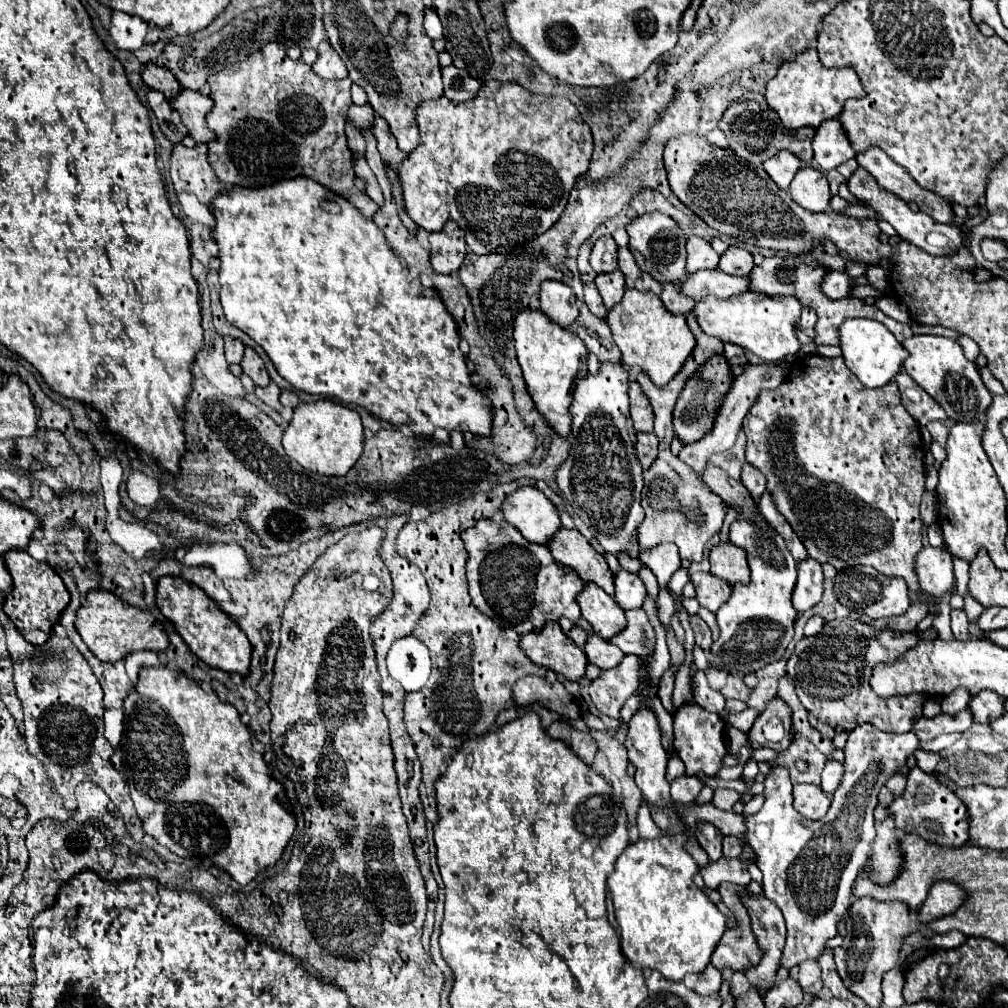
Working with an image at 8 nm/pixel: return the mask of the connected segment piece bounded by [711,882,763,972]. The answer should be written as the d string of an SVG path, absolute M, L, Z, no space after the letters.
M723 882L719 886L719 892L723 896L723 902L735 912L737 916L737 928L735 930L725 930L717 950L711 956L711 962L721 970L725 966L733 968L735 972L747 968L747 966L755 966L755 962L761 960L761 950L755 942L755 936L751 932L749 926L749 914L747 908L743 906L739 892L745 892L745 888Z

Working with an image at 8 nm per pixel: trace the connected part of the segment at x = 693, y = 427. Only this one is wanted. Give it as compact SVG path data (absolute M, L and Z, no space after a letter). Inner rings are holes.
M717 354L715 358L711 358L711 362L707 362L707 366L699 368L699 374L691 374L683 394L679 394L679 402L675 404L675 414L673 414L675 434L683 440L683 444L697 442L699 438L703 438L703 434L711 432L715 414L719 412L719 406L723 404L727 390L731 390L731 382L733 382L733 372L725 354Z

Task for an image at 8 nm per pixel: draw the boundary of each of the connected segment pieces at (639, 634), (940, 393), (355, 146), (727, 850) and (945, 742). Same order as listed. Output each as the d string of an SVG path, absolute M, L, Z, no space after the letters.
M643 608L627 610L627 626L609 642L617 644L625 654L651 656L655 652L655 630Z
M915 334L903 342L909 350L909 358L903 362L907 374L931 396L935 398L953 422L977 422L991 404L991 394L985 388L975 366L963 356L961 346L943 336L923 336Z
M346 118L345 134L348 139L349 149L353 153L365 154L366 141L362 134L353 126L349 118Z
M724 838L723 839L723 858L733 859L738 858L742 852L742 846L736 846L736 839Z
M961 733L939 735L929 742L921 742L920 748L928 752L938 752L944 748L951 747L961 736Z

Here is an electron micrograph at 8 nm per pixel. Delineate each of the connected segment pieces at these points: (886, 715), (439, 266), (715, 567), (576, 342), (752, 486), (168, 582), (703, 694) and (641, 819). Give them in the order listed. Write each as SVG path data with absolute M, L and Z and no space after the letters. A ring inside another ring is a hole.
M833 620L827 622L819 634L801 638L795 644L787 662L787 676L793 680L801 704L831 726L853 730L855 726L869 722L883 732L909 732L911 720L923 714L927 698L919 698L917 694L909 694L907 698L879 698L869 686L871 670L877 662L893 662L911 646L917 646L919 640L935 640L937 636L939 634L933 626L925 632L901 632L891 628L877 630L861 620Z
M447 222L439 232L429 234L431 242L431 264L439 274L451 274L457 272L465 252L465 234L457 226L457 222Z
M731 542L717 544L711 550L711 574L727 580L729 584L747 584L749 582L749 566L747 552Z
M527 308L515 318L515 348L537 410L547 418L553 430L557 430L561 436L567 436L571 432L569 408L573 402L575 378L587 376L587 346L577 334L561 328L553 320L547 320L541 310Z
M743 464L743 472L741 472L741 482L743 482L743 486L751 492L751 496L755 498L755 500L759 500L759 496L763 494L763 490L765 490L765 476L755 468L755 466L751 466L751 464Z
M163 576L157 582L157 606L169 618L181 638L189 644L191 652L197 654L205 664L219 668L229 674L249 674L251 666L251 642L237 628L237 624L219 608L215 600L211 600L197 584L191 584L183 578Z
M697 670L695 678L693 678L693 684L695 684L695 702L709 712L721 714L723 708L725 708L725 698L723 698L721 692L717 692L709 686L709 682L707 682L707 678L701 670Z
M641 804L639 812L637 812L637 828L639 828L639 836L643 836L643 838L655 838L655 836L665 834L665 832L651 820L651 814L649 814L649 810L647 810L645 804Z

